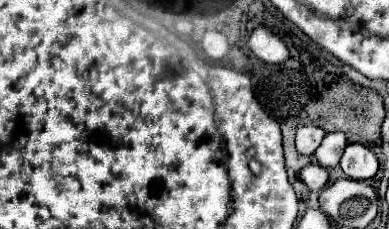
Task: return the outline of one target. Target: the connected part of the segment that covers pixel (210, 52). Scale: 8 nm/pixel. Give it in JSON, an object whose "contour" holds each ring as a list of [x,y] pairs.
{"contour":[[[205,32],[203,42],[201,42],[201,48],[203,48],[203,52],[209,58],[221,60],[229,52],[229,42],[227,42],[227,36],[221,34],[221,32]]]}

